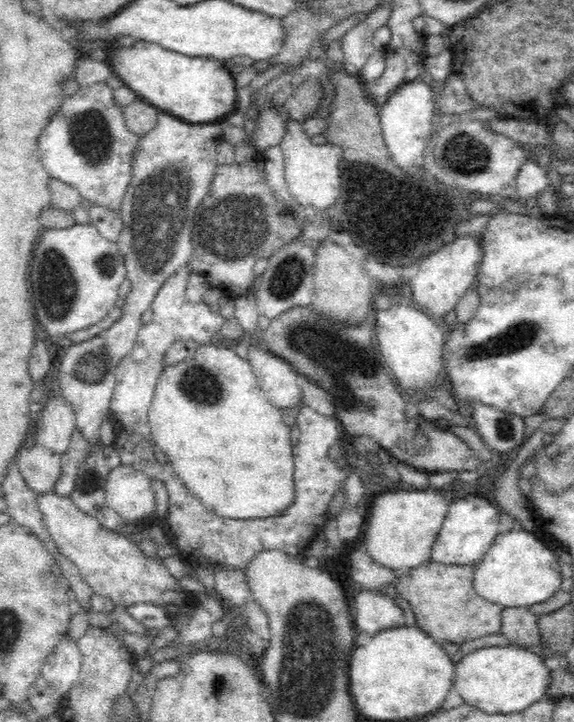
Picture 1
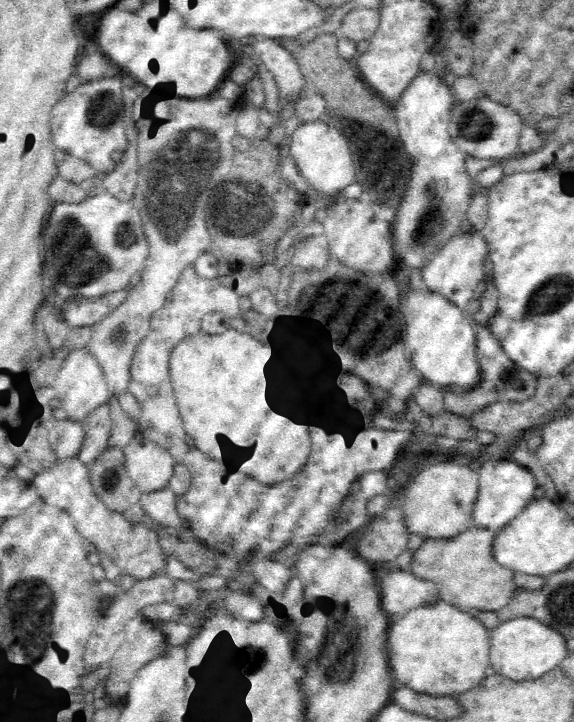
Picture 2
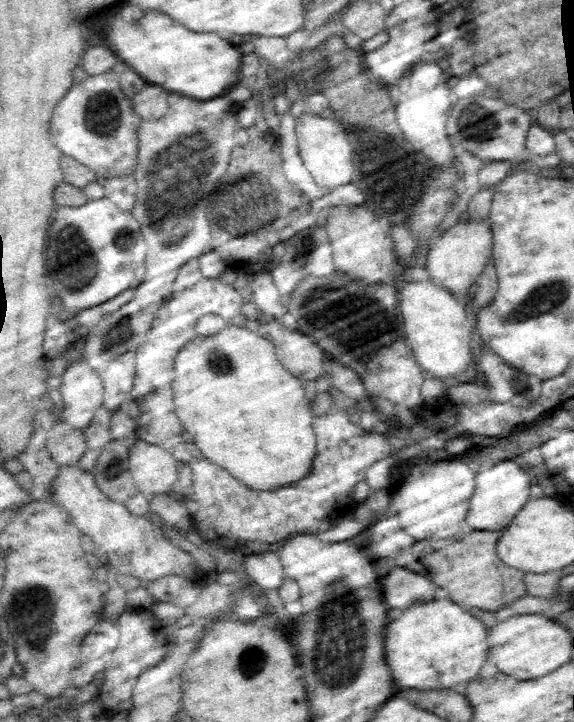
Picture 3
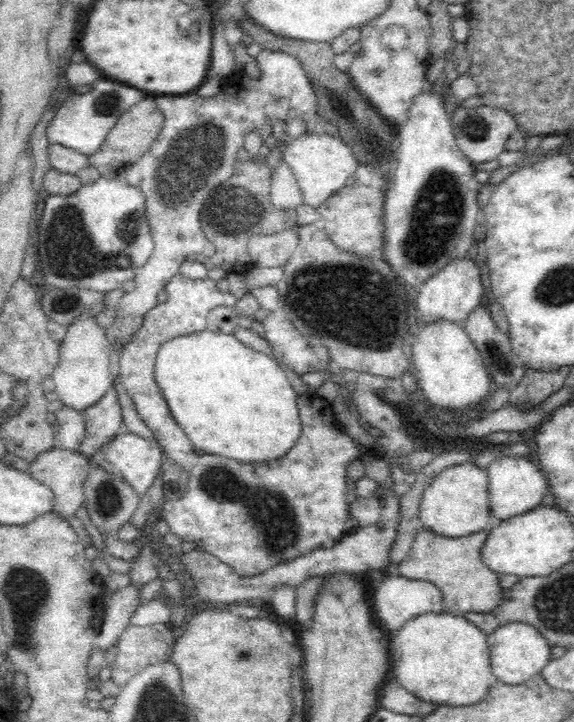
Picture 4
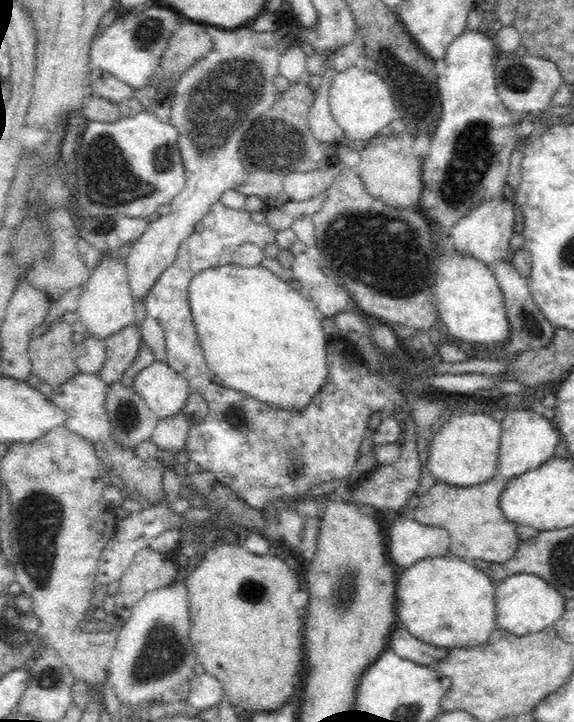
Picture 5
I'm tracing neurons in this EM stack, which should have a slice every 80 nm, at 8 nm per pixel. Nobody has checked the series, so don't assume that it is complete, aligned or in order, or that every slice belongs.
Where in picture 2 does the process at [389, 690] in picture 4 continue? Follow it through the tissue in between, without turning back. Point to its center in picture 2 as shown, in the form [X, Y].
[437, 707]

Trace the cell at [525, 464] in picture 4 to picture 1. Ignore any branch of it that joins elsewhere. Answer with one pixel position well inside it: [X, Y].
[471, 527]

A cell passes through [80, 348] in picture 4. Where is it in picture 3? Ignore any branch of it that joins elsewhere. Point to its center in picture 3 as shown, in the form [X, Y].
[82, 391]

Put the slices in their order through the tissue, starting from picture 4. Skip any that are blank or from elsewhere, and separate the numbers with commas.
4, 5, 2, 3, 1

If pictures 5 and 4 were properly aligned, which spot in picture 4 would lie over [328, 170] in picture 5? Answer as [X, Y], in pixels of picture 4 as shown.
[293, 231]

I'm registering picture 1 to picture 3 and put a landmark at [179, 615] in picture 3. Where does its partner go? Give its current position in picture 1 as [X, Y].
[148, 637]

